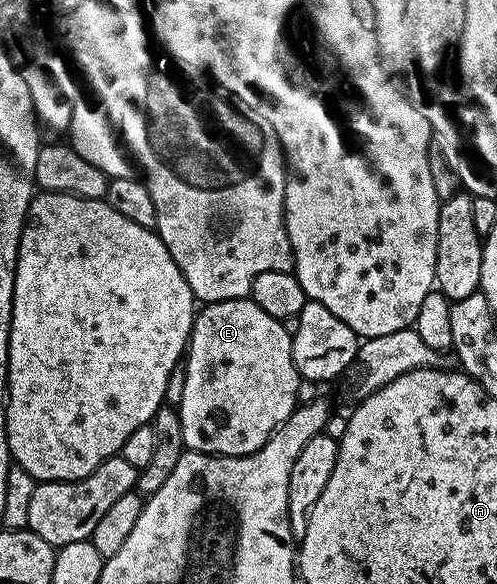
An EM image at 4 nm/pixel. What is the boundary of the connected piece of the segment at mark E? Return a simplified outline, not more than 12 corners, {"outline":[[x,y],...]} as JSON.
{"outline":[[201,306],[178,404],[187,450],[249,455],[298,406],[289,328]]}

